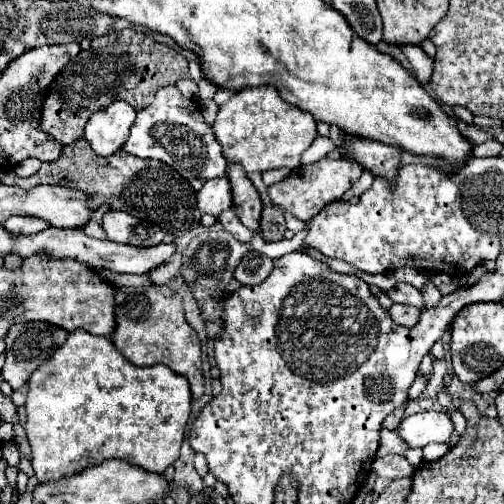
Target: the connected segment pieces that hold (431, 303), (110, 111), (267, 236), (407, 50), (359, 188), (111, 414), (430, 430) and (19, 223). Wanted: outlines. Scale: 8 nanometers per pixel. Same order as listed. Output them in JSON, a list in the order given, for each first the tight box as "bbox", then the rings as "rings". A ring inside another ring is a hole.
[{"bbox":[423,281,441,309],"rings":[[[429,281],[425,287],[423,287],[423,299],[425,299],[425,309],[433,309],[437,303],[439,303],[439,299],[441,299],[441,293],[439,293],[439,289]]]},{"bbox":[85,101,137,155],"rings":[[[115,101],[101,111],[95,111],[85,125],[85,139],[91,149],[101,155],[113,155],[129,137],[137,111],[127,101]]]},{"bbox":[259,205,287,241],"rings":[[[275,205],[263,207],[261,223],[259,223],[259,235],[265,241],[281,241],[285,237],[285,231],[287,231],[287,227],[285,227],[283,211]]]},{"bbox":[401,45,433,83],"rings":[[[401,45],[401,51],[407,55],[411,67],[415,69],[415,75],[421,83],[427,83],[433,71],[433,59],[423,53],[419,45]]]},{"bbox":[341,170,374,201],"rings":[[[363,170],[359,180],[341,197],[341,201],[349,201],[349,197],[357,193],[364,193],[371,188],[374,178],[370,172]]]},{"bbox":[25,329,191,483],"rings":[[[79,329],[69,333],[65,345],[61,345],[45,365],[33,371],[25,409],[25,433],[33,451],[31,463],[35,477],[41,483],[71,477],[71,473],[81,473],[83,469],[99,465],[107,459],[125,459],[127,463],[143,467],[151,473],[163,473],[179,457],[191,413],[191,391],[187,379],[169,367],[135,367],[113,347],[107,337],[89,335]]]},{"bbox":[397,411,455,447],"rings":[[[423,411],[405,417],[397,431],[409,443],[409,447],[425,447],[429,443],[449,443],[449,437],[455,431],[455,427],[449,413]]]},{"bbox":[5,217,51,235],"rings":[[[11,217],[5,221],[5,229],[13,235],[31,235],[31,233],[39,233],[47,227],[51,227],[51,225],[47,225],[47,221],[35,219],[35,217]]]}]

